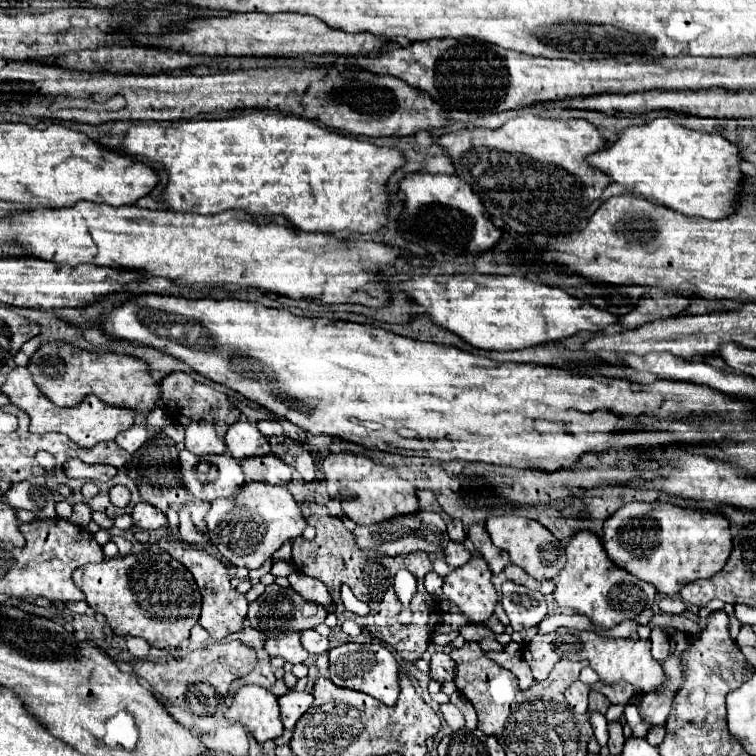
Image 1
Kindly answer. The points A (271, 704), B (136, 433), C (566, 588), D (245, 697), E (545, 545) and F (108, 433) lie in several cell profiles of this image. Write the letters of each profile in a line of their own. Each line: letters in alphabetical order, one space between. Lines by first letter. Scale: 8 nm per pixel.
A D
B
C
E
F

